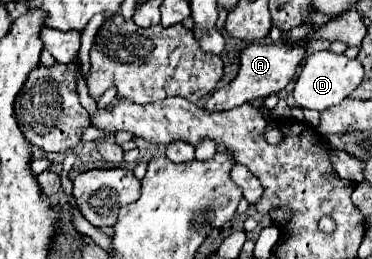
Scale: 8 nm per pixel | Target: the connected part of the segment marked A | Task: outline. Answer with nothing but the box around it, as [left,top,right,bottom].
[204,44,304,112]

